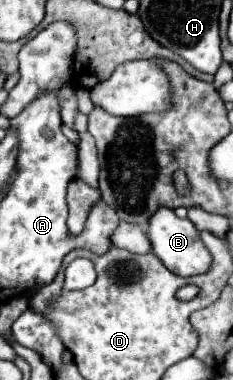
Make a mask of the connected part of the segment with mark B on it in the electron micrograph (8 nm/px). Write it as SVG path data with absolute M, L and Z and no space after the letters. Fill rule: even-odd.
M161 208L153 218L149 218L147 224L147 238L151 242L151 252L175 274L179 276L193 276L193 274L203 274L211 266L211 254L203 246L199 238L199 230L187 220L187 218L177 218L171 208Z

